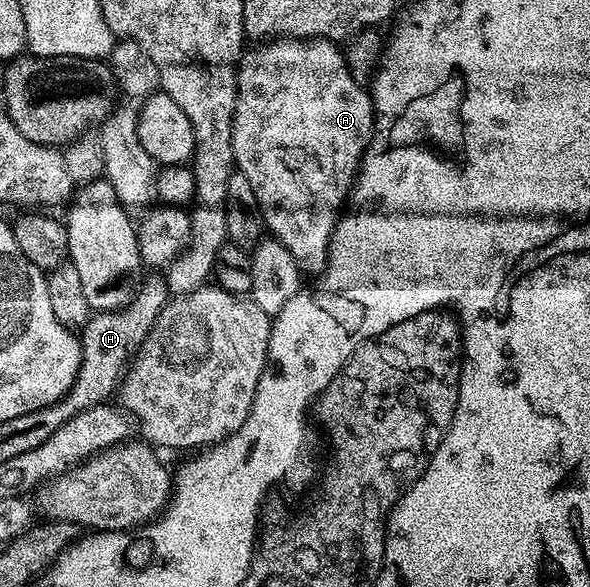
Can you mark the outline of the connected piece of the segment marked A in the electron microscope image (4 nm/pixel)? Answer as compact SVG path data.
M271 39L258 47L251 47L239 59L239 68L235 74L237 79L237 99L233 111L233 127L231 128L231 142L233 155L238 170L249 179L253 186L253 195L257 195L261 206L261 216L266 228L271 229L276 240L293 255L304 274L318 275L327 266L327 248L331 242L331 233L335 229L341 214L345 209L345 202L350 198L355 179L359 175L359 165L363 162L363 155L367 152L371 136L375 133L375 107L373 97L364 86L353 79L344 50L334 41L326 39Z

